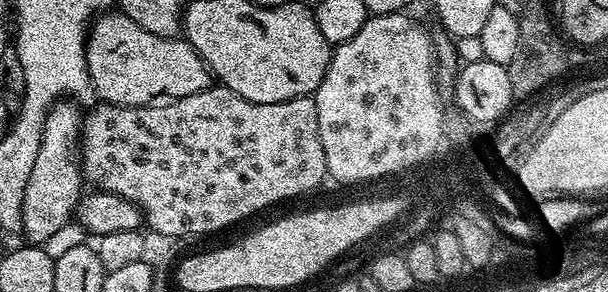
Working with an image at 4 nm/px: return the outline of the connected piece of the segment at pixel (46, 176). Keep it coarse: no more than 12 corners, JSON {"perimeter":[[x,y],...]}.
{"perimeter":[[59,101],[43,125],[20,234],[33,245],[74,218],[83,194],[83,111]]}

